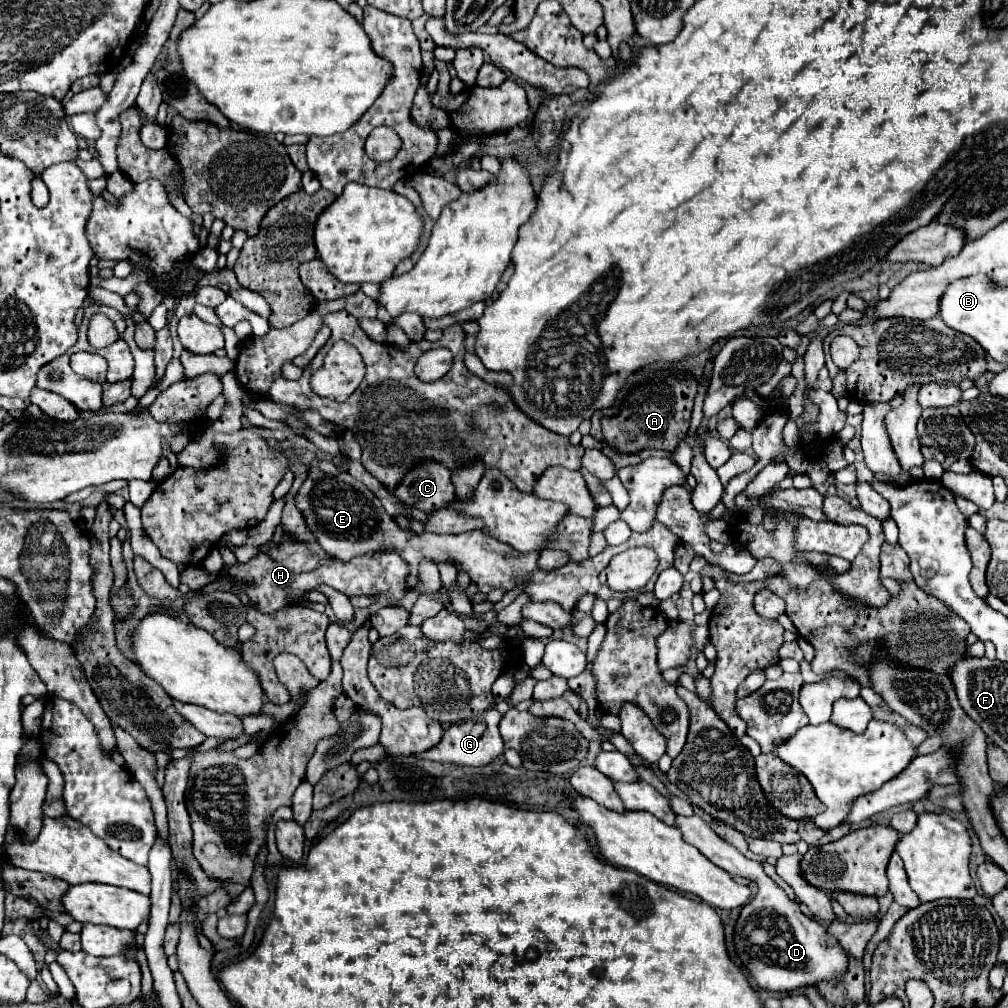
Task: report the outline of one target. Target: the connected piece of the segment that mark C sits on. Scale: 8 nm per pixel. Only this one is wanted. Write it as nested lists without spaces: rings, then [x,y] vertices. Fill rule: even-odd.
[[[421,463],[421,467],[413,467],[413,471],[405,475],[393,495],[411,509],[433,513],[453,503],[455,489],[451,473],[441,467],[441,463]]]

